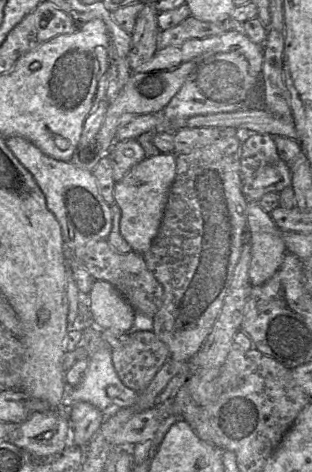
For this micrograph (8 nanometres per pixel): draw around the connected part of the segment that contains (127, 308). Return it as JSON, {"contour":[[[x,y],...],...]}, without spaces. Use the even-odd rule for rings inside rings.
{"contour":[[[94,280],[89,299],[93,323],[98,328],[119,332],[131,328],[135,310],[109,282]]]}

